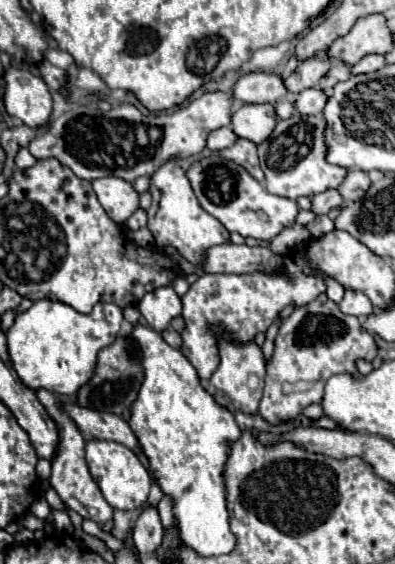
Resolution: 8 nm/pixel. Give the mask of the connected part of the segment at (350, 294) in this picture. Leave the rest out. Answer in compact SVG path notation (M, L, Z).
M348 289L344 293L344 299L340 301L340 311L346 315L354 315L354 317L366 317L368 313L374 311L374 307L364 293Z

